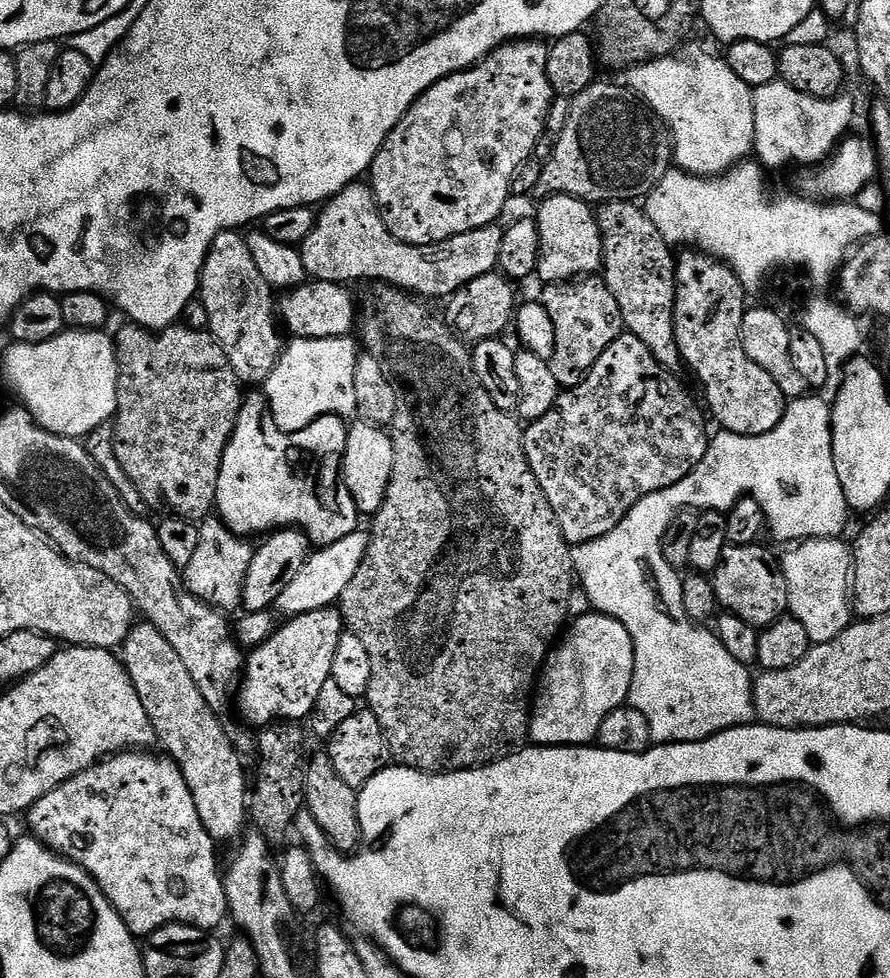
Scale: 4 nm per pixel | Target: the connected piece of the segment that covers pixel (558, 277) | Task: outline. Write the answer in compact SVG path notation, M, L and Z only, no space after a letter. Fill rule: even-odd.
M546 196L539 203L540 213L534 216L540 231L539 279L544 279L545 285L562 284L599 273L604 263L604 233L600 231L600 221L593 205L573 196Z

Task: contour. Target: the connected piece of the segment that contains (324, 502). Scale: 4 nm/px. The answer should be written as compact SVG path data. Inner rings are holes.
M252 390L244 397L236 429L222 458L218 478L215 511L226 527L238 536L252 538L255 532L271 534L295 528L304 533L313 545L333 544L346 534L357 531L362 514L356 508L350 490L344 485L341 468L348 441L349 425L338 416L324 416L309 428L288 435L275 422L271 406L263 391ZM292 444L301 448L312 460L328 471L332 496L312 496L308 480L292 465Z

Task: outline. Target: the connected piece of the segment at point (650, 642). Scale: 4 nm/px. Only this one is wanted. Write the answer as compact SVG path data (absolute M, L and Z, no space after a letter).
M805 394L793 400L784 409L782 422L761 436L739 436L733 432L717 431L711 437L706 454L682 482L666 490L658 490L642 498L602 538L594 542L575 545L572 553L572 567L576 570L578 584L589 598L591 607L622 622L630 630L634 642L634 678L630 686L627 703L638 710L650 722L650 734L657 745L697 744L699 740L709 740L719 732L731 728L743 728L753 723L756 707L752 701L754 676L749 665L738 662L730 655L730 650L722 646L715 631L706 629L686 614L682 606L681 573L676 572L666 562L664 546L668 527L672 519L683 508L708 510L713 507L711 500L735 502L742 496L754 497L762 506L767 531L784 546L791 546L801 540L830 540L843 537L848 524L850 509L848 499L838 482L838 470L834 470L834 450L832 449L832 409L829 401L816 394Z

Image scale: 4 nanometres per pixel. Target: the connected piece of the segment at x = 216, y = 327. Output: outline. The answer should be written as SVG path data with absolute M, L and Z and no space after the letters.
M236 230L223 232L210 246L200 275L198 300L208 315L207 331L222 346L230 366L234 366L234 374L241 382L253 380L256 383L253 385L260 386L278 366L286 340L278 323L278 300L274 290L266 278L262 278L247 239L240 235Z

